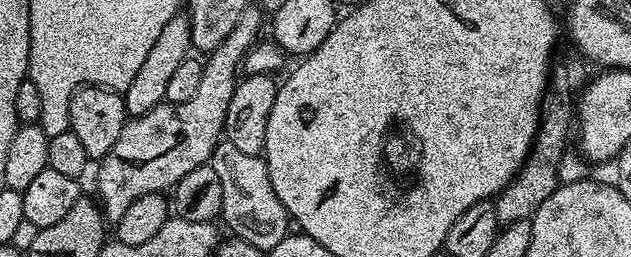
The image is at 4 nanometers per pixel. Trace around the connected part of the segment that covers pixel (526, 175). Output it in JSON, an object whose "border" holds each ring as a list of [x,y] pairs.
{"border":[[[560,62],[553,63],[550,69],[550,83],[544,94],[540,125],[532,148],[515,178],[494,200],[496,218],[501,226],[529,219],[538,210],[538,206],[542,206],[542,202],[546,202],[546,198],[550,198],[550,194],[554,194],[554,190],[562,183],[560,163],[564,160],[564,147],[568,144],[568,127],[573,127],[574,124],[574,92],[572,96],[572,88],[562,76],[572,76],[575,72],[574,65]]]}

